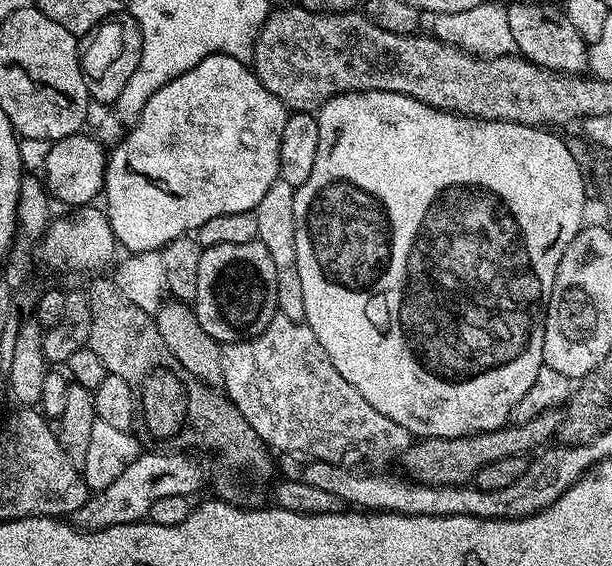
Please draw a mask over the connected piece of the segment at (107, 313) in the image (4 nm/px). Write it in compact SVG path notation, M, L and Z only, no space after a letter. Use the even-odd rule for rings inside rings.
M102 278L91 279L94 281L91 282L90 288L88 287L92 310L92 330L88 347L96 354L100 354L100 362L104 362L109 375L120 376L126 380L126 370L132 370L130 376L136 380L142 376L142 372L146 372L150 366L154 366L158 360L164 358L162 348L166 343L164 338L160 338L158 325L151 313L140 310L140 306L122 297L113 279L98 279ZM132 322L140 322L140 324L132 324ZM144 354L150 356L148 364L144 364L148 358Z

